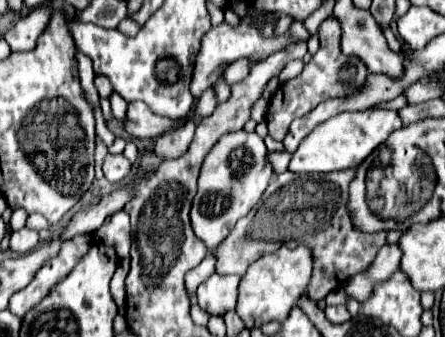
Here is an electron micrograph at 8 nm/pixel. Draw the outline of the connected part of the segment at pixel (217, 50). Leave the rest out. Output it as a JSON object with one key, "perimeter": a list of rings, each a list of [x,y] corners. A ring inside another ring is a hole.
{"perimeter":[[[223,21],[221,25],[211,27],[211,31],[207,31],[207,35],[203,37],[203,47],[199,49],[199,59],[195,59],[195,71],[193,71],[193,81],[191,81],[191,93],[193,93],[195,97],[199,97],[199,95],[211,85],[211,81],[213,81],[217,75],[221,75],[221,73],[225,71],[225,67],[231,65],[233,61],[243,59],[243,57],[253,59],[253,61],[261,61],[261,59],[269,57],[271,53],[275,53],[277,49],[283,49],[283,47],[285,47],[289,41],[293,41],[293,39],[309,39],[309,33],[305,31],[305,27],[303,27],[301,21],[295,21],[295,23],[289,27],[289,31],[287,31],[283,37],[277,37],[277,39],[273,39],[273,37],[263,39],[263,37],[259,35],[257,27],[251,25],[251,23],[239,23],[239,25],[233,27],[233,25],[229,25],[229,23]]]}

